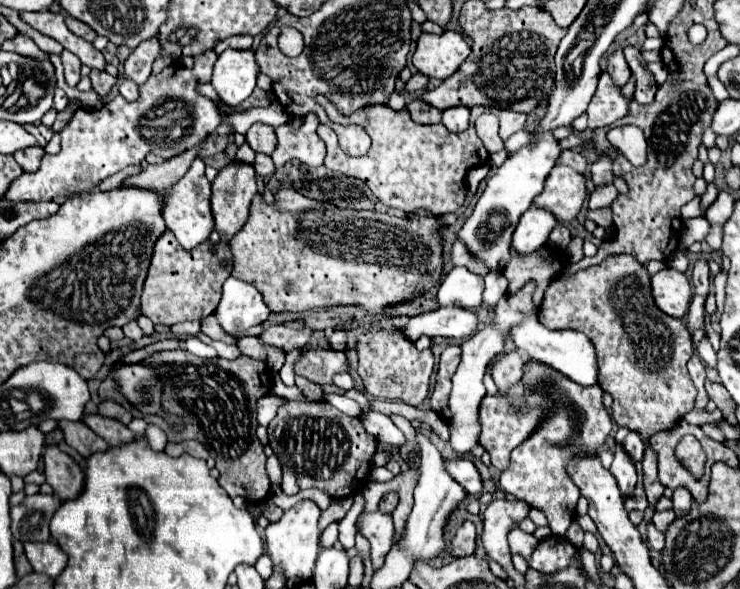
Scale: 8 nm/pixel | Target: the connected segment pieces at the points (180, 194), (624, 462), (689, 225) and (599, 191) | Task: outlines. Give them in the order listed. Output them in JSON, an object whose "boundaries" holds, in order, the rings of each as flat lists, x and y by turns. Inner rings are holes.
{"boundaries":[[[197,157,187,171,185,177,181,177,175,185,169,185,163,189,163,219,167,229,171,229,177,237,177,241,185,249,193,249,195,245,203,243,209,239,209,233,213,231,213,217,211,217,211,207,209,207,209,197,211,197,211,183,205,177,205,163,201,157]],[[615,441,615,459,611,465,611,473,615,475,619,489,623,495,631,495,635,483,637,483,637,473,631,457,627,457,627,451,623,449,623,443]],[[693,217,693,219,683,219,683,233,681,241,685,247,689,247,693,241,703,241,711,231,711,225,705,217]],[[605,185,605,187,597,187,593,191,593,195,589,197,588,208,590,210,601,209,601,207,607,207,611,205,611,201,617,197,617,189,613,185]]]}

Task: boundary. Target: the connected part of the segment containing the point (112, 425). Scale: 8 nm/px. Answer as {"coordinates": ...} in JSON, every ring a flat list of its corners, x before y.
{"coordinates":[[95,413,95,415,85,415,83,421,97,435,101,435,109,445,121,445,121,443,129,443,129,441,135,439,135,435,131,433,131,429,127,425,123,425,121,421,117,421,117,419,103,417,103,415]]}

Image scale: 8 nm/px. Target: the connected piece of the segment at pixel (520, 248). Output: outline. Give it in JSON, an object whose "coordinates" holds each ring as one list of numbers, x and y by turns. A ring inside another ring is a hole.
{"coordinates":[[537,207,527,209,527,213,523,213,523,217,519,219,519,225,515,227,515,235,511,239,513,249,525,255,543,247,555,225,557,221,549,211]]}

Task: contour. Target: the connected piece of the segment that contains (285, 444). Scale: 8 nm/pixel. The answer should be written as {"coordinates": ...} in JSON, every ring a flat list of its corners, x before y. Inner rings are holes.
{"coordinates":[[285,401,267,431,269,445,283,467,281,491,285,495,299,493,307,487,317,487,329,497,345,497,343,493,357,493,357,489,363,489,369,479,377,441,363,429,359,417,349,417,325,401],[329,441,333,441,333,445],[343,449,347,453,343,453]]}

